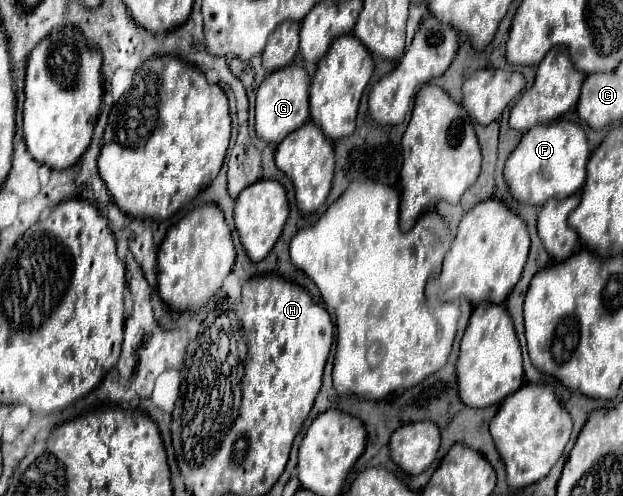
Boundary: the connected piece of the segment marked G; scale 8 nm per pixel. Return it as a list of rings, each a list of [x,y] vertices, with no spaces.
[[[286,66],[280,68],[264,78],[256,92],[256,134],[276,146],[284,136],[300,128],[308,120],[308,88],[310,88],[310,76],[302,66]]]

